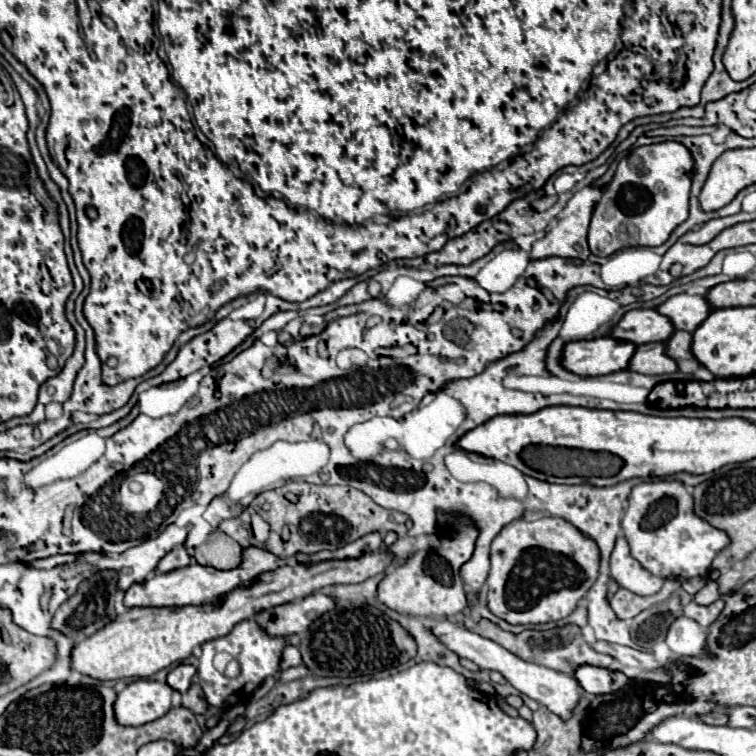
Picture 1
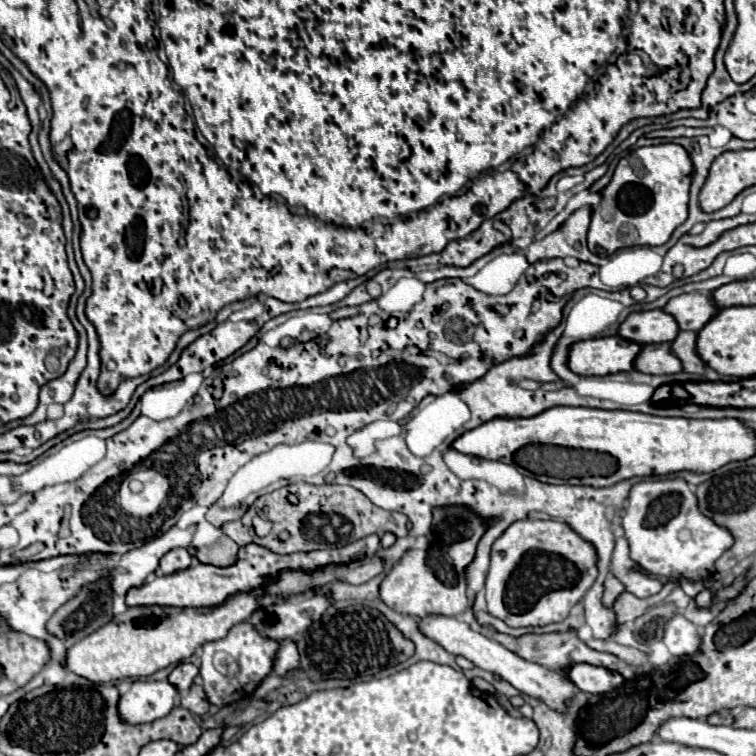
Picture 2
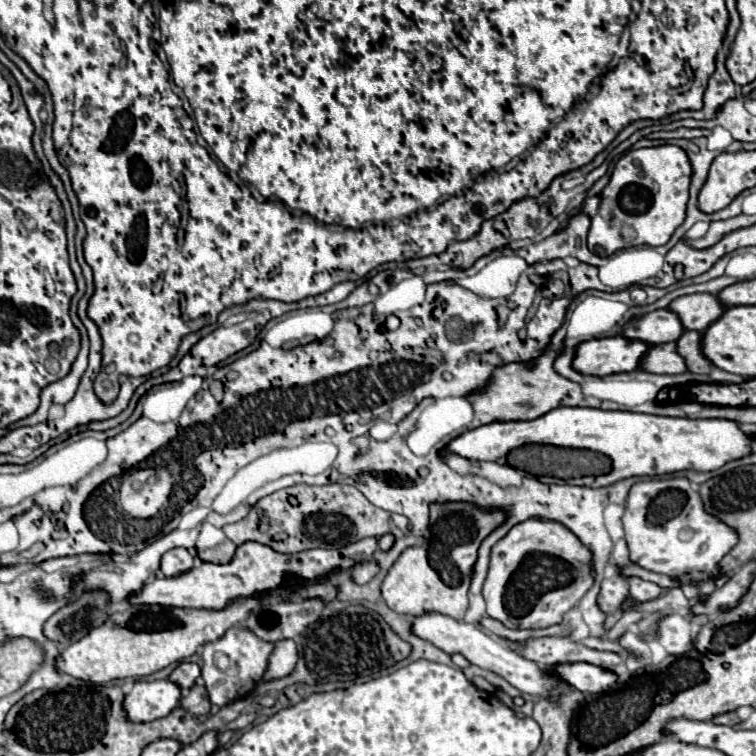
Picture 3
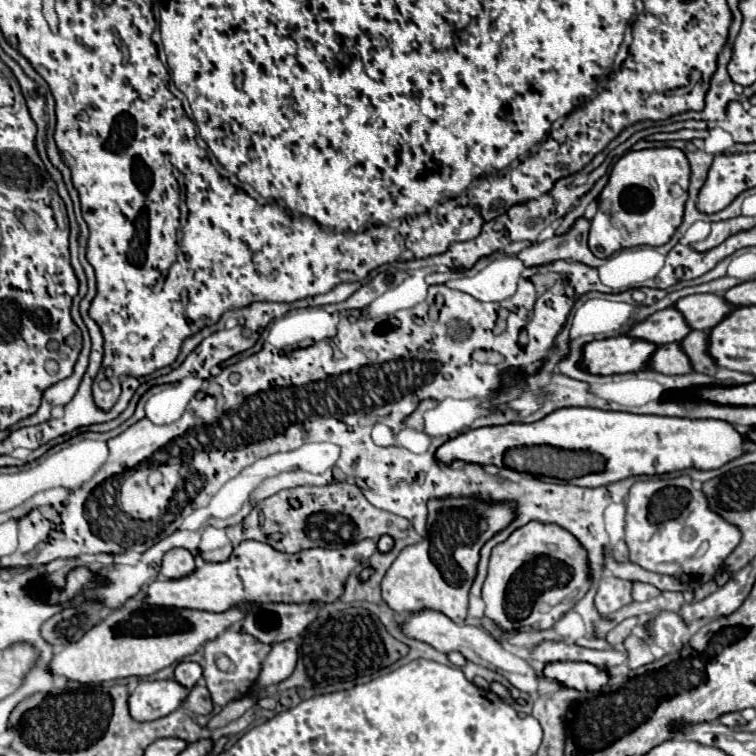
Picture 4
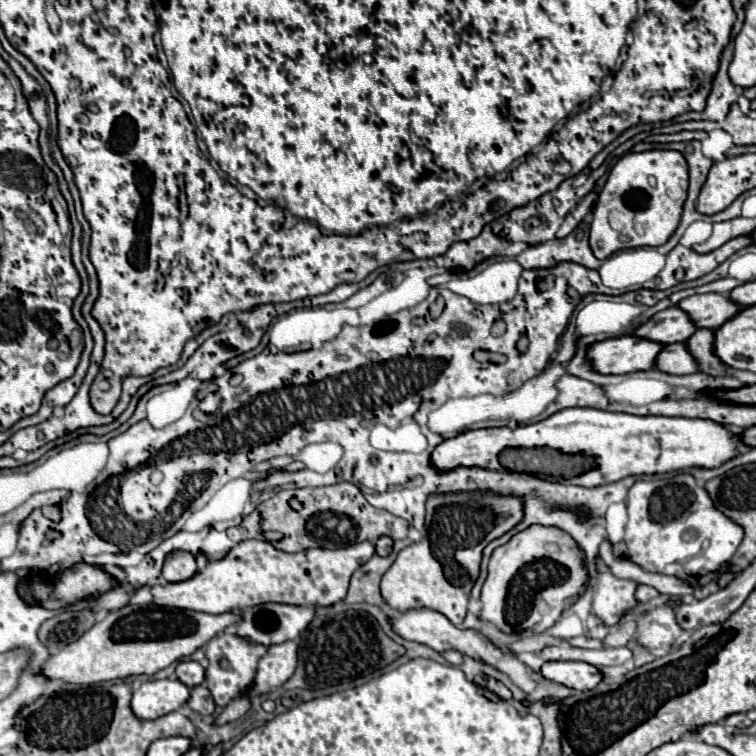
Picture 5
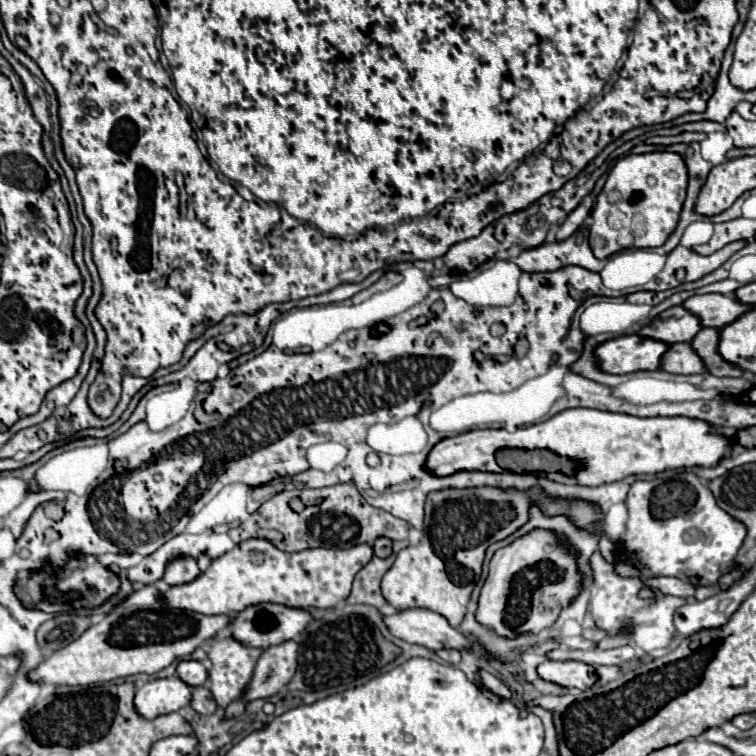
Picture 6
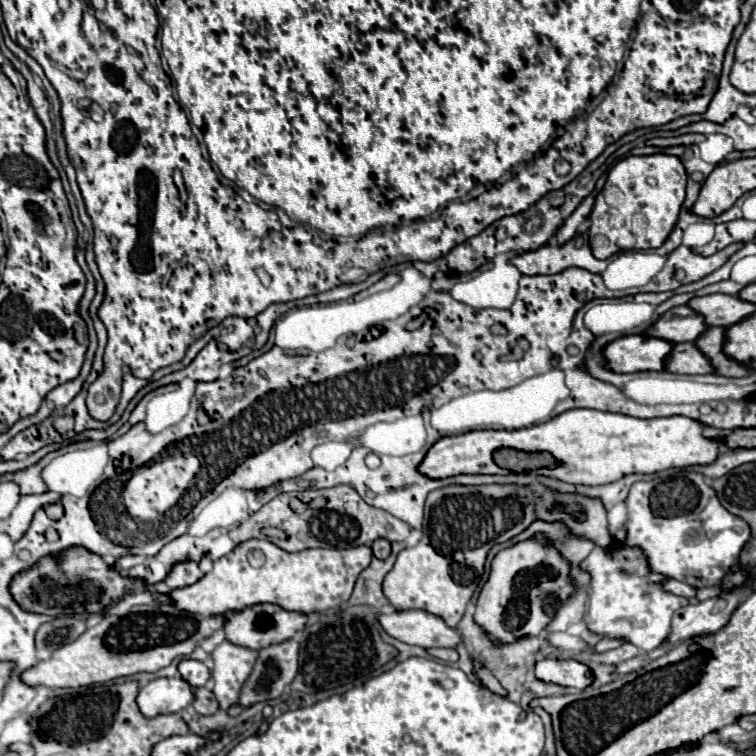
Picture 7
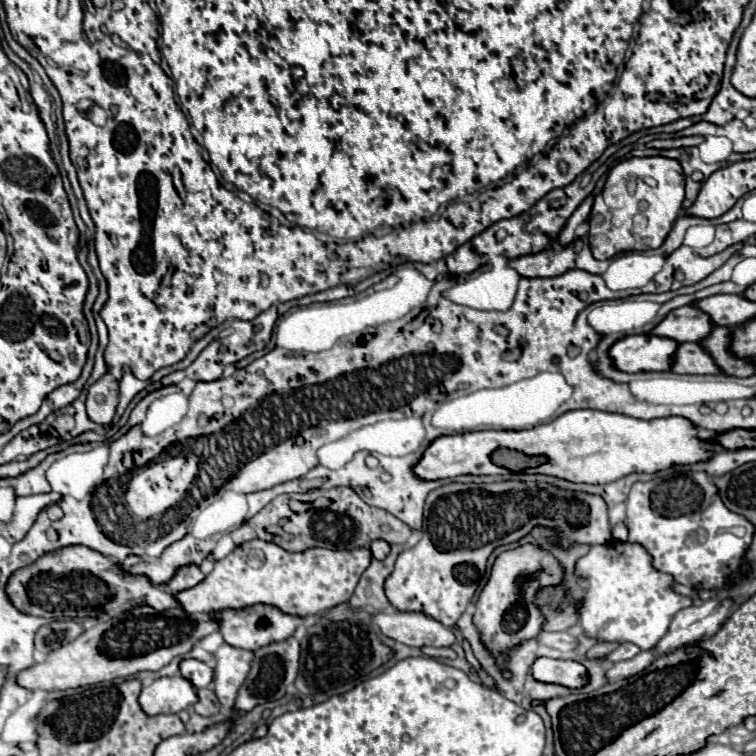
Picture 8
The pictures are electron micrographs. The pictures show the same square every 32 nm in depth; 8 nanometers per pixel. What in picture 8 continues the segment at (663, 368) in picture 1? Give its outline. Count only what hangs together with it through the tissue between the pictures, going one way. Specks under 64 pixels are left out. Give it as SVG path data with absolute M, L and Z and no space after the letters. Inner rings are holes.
M686 342L686 344L678 344L670 372L676 372L676 374L718 374L720 370L718 370L714 358L702 346Z

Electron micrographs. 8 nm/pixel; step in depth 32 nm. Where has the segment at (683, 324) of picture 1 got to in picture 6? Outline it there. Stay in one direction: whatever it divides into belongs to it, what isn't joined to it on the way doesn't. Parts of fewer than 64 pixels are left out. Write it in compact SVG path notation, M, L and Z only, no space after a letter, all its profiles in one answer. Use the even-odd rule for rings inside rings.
M696 294L684 300L682 306L688 312L692 312L702 326L710 326L710 328L722 328L724 324L728 324L728 320L736 320L736 316L740 316L744 308L752 308L724 294L702 294L702 296Z

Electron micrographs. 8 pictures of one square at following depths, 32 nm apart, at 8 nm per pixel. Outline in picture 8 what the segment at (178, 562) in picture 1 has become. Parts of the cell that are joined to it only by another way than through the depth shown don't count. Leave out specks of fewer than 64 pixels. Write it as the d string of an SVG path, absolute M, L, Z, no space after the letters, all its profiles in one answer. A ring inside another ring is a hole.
M188 564L188 566L180 566L174 572L174 576L166 582L166 586L168 586L168 590L172 594L176 594L176 592L180 592L184 588L196 586L200 580L204 580L204 574L200 572L200 568L196 564Z

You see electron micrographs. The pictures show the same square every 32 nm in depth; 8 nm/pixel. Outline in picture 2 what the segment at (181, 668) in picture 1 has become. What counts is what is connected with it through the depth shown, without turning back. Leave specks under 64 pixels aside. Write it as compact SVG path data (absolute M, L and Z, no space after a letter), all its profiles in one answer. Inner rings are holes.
M182 662L182 664L178 664L178 666L170 672L168 682L170 682L172 686L176 686L180 694L184 694L184 692L188 692L188 688L192 686L192 682L194 682L196 676L198 676L198 668L196 668L194 664Z

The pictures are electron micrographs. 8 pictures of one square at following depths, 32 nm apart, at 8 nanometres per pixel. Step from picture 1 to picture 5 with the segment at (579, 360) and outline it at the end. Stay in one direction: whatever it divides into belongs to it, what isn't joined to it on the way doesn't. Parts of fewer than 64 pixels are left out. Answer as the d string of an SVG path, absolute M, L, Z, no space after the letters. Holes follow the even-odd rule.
M618 336L588 346L586 358L594 372L600 374L628 374L638 370L652 370L660 344L636 336Z

